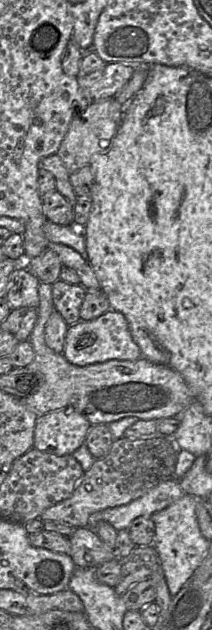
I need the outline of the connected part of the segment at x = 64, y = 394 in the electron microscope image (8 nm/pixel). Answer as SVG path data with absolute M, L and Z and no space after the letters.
M41 282L38 291L40 298L38 318L28 338L33 346L35 358L27 367L41 375L41 384L33 394L19 398L38 416L57 410L74 410L82 414L91 425L108 425L126 417L135 417L140 420L176 417L191 404L193 398L186 382L179 372L169 366L151 362L144 357L133 361L112 359L103 363L78 366L70 363L62 353L53 351L45 342L45 327L55 309L52 285Z

